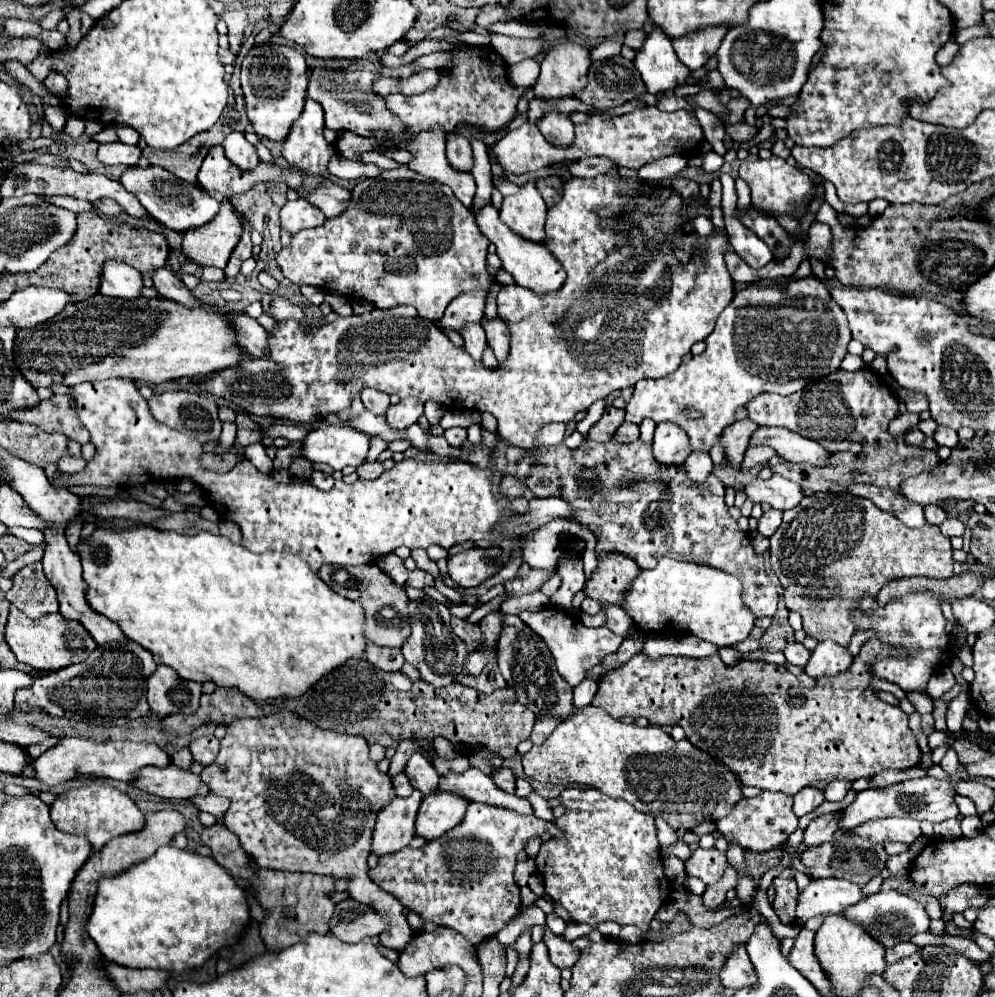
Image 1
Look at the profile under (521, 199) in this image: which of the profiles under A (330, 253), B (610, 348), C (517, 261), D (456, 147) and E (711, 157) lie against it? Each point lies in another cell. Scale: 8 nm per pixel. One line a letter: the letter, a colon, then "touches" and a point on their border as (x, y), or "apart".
A: apart
B: touches (544, 226)
C: touches (515, 232)
D: apart
E: apart

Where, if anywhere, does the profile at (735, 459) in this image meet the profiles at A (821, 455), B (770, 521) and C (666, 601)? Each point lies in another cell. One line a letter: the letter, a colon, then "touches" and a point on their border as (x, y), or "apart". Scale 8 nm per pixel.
A: touches (750, 437)
B: apart
C: apart

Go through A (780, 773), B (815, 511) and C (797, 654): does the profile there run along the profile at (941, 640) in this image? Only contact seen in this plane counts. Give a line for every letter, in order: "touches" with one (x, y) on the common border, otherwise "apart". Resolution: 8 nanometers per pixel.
A: touches (888, 657)
B: touches (856, 607)
C: apart

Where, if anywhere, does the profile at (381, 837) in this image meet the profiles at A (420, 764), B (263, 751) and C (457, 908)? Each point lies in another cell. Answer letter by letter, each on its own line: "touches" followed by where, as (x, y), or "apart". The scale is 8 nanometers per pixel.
A: touches (420, 791)
B: touches (375, 822)
C: touches (395, 852)

